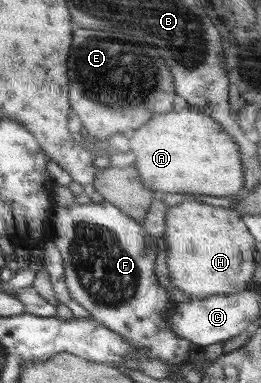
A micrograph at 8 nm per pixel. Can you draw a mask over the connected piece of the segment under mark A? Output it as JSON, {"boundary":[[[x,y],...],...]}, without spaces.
{"boundary":[[[188,107],[181,113],[159,113],[153,115],[143,127],[135,129],[129,139],[129,147],[136,157],[132,165],[139,172],[141,181],[147,189],[157,194],[191,194],[209,195],[213,197],[233,197],[244,187],[244,171],[233,139],[221,131],[217,120],[203,115],[203,112]]]}

